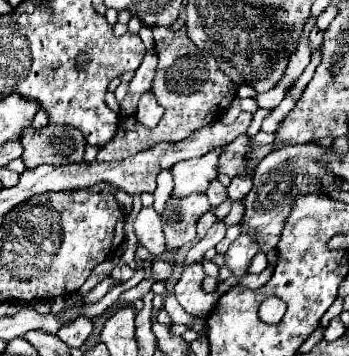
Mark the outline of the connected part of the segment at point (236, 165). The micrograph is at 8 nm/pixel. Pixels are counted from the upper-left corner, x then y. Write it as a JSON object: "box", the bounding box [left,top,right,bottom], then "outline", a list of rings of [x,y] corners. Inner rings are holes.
{"box":[218,134,248,178],"outline":[[[246,134],[244,136],[238,136],[234,142],[230,142],[228,146],[222,148],[222,154],[220,154],[220,162],[218,162],[218,174],[228,174],[230,178],[240,174],[244,170],[244,154],[248,152],[248,140],[246,140]]]}

